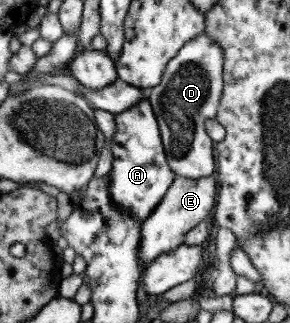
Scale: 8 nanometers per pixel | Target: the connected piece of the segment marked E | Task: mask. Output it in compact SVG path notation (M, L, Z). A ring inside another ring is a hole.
M215 174L201 179L189 179L176 176L173 183L169 186L167 193L162 197L159 205L150 214L150 217L142 223L142 252L140 253L141 272L137 287L137 303L139 307L146 304L147 293L144 288L144 272L147 267L159 257L161 253L168 253L175 249L179 244L183 244L184 235L190 229L197 226L201 221L212 216L217 195L217 184Z

